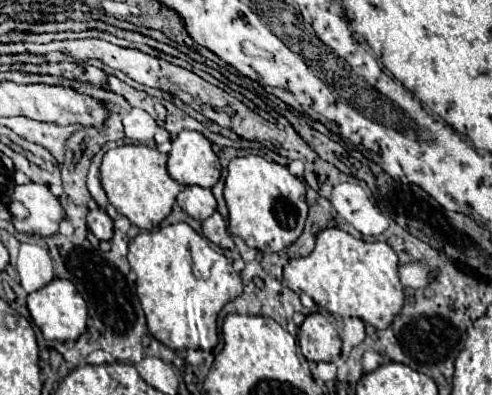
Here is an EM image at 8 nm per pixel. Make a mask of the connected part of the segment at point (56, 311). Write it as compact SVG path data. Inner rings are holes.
M54 278L50 284L44 288L28 294L28 312L32 322L42 330L46 340L78 340L80 334L86 330L86 302L84 298L76 292L74 284L70 280L60 280Z

